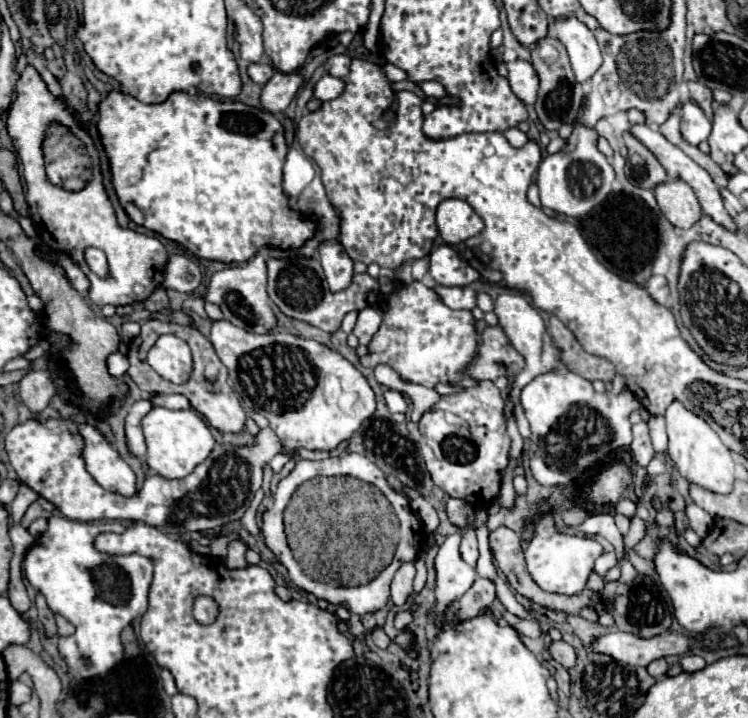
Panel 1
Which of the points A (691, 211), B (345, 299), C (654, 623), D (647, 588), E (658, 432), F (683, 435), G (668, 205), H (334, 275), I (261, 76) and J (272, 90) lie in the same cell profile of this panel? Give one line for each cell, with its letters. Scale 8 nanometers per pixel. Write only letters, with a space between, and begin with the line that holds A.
A G
B
C D
E
F
H
I
J

